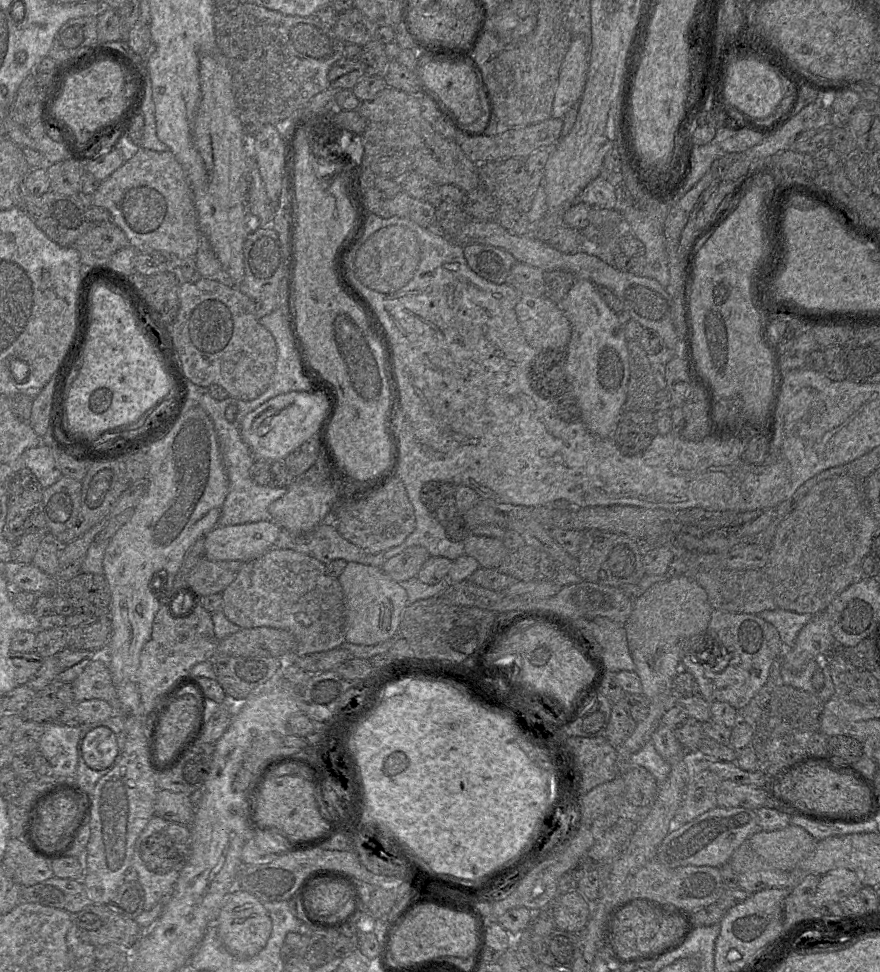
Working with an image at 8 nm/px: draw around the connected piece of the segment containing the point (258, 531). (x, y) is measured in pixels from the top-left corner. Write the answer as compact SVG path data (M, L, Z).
M274 521L217 525L205 534L203 556L211 561L256 559L274 546L281 529Z

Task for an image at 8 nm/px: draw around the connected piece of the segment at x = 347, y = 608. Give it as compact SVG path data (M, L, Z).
M347 562L337 578L344 598L345 641L357 645L376 645L392 637L398 630L401 614L407 606L407 593L381 567Z

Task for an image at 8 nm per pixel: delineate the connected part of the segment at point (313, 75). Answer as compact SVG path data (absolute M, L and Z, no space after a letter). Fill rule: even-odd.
M236 2L236 7L229 14L218 14L216 12L215 31L219 52L225 58L226 64L231 73L235 99L239 110L239 117L248 139L255 137L255 135L264 125L276 125L284 120L291 120L293 117L302 112L302 110L314 96L329 88L329 71L337 61L344 58L344 50L346 44L338 39L338 37L334 33L333 27L323 24L315 16L286 16L279 12L272 11L255 4Z

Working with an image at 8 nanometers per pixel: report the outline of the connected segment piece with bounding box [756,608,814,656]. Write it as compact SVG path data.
M780 608L766 610L756 615L771 623L779 632L782 642L781 656L785 656L791 650L800 630L814 617L812 614L799 614Z

